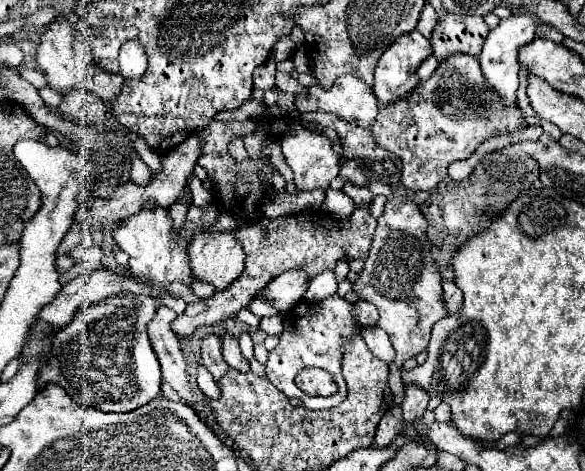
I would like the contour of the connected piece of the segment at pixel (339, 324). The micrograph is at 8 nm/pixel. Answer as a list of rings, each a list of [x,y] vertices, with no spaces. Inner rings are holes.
[[[332,295],[326,297],[324,301],[318,303],[306,303],[302,301],[300,305],[296,305],[294,309],[290,309],[284,315],[284,331],[280,337],[280,343],[268,353],[268,361],[266,361],[266,377],[288,397],[298,397],[306,409],[330,409],[336,407],[338,403],[342,403],[346,399],[346,383],[342,379],[342,371],[340,371],[340,363],[342,363],[342,347],[346,343],[350,343],[348,339],[358,333],[358,329],[354,327],[354,317],[352,317],[352,303],[348,303],[346,299]],[[304,367],[322,367],[328,373],[332,373],[338,391],[330,397],[310,397],[304,391],[298,389],[298,385],[294,383],[296,375],[304,369]]]

